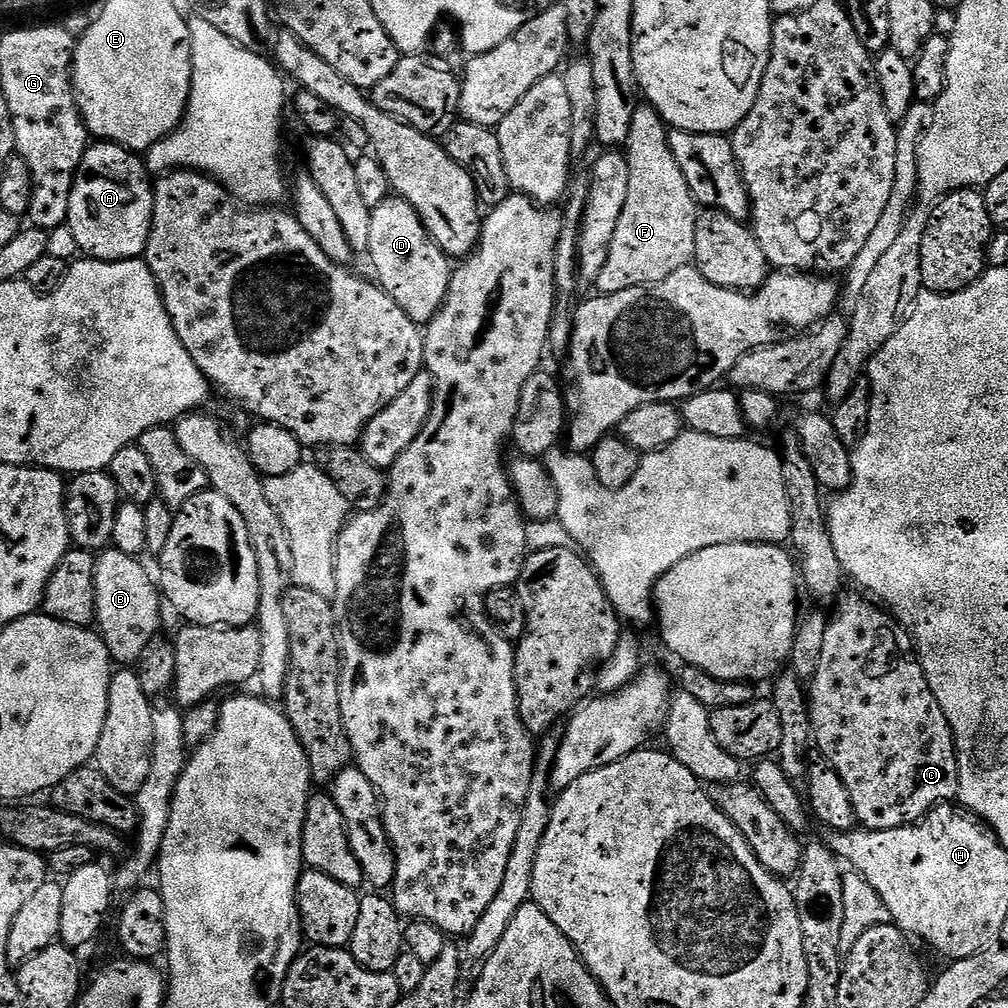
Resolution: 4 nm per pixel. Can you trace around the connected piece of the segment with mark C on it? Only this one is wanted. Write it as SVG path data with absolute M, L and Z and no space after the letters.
M867 599L860 600L856 604L856 616L844 612L841 616L832 616L828 622L828 628L824 632L822 642L822 662L818 662L816 673L810 681L810 699L808 701L809 718L812 722L812 733L815 747L818 746L819 755L825 756L838 770L838 778L850 790L850 802L854 802L854 814L857 821L865 829L879 830L881 828L901 828L907 824L915 824L921 820L931 808L937 808L940 804L955 801L960 795L960 771L956 761L956 740L952 737L950 726L946 722L946 714L942 706L938 706L938 698L930 690L930 682L924 673L924 665L916 650L916 642L912 635L903 628L891 612L881 611L879 607L871 608Z

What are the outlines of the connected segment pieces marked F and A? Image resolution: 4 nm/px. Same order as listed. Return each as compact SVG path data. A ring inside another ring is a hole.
M650 106L637 107L632 114L630 134L626 145L626 155L630 166L630 194L626 197L626 210L622 210L622 218L618 218L618 230L614 230L614 242L610 242L609 257L606 266L602 266L602 274L594 282L601 293L621 292L627 288L647 288L649 284L657 284L674 270L689 267L694 260L694 230L698 205L690 194L690 186L686 186L686 177L678 162L674 160L674 150L670 150L668 141L669 127Z
M96 142L84 151L80 169L76 171L76 183L70 190L66 227L74 234L85 257L94 260L143 257L152 229L152 185L145 161L121 144Z

